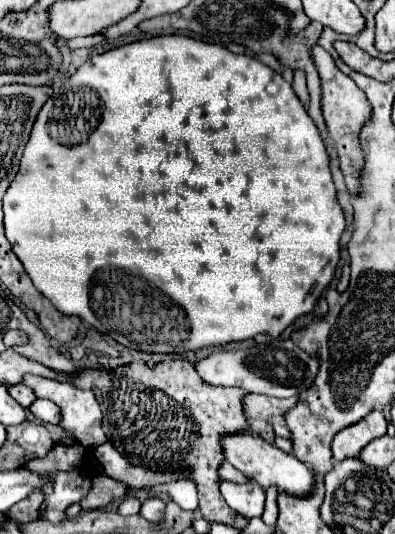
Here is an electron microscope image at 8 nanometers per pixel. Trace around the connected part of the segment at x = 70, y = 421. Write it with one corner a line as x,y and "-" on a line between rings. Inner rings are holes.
25,374
23,382
35,392
37,398
47,398
47,400
55,402
61,408
61,412
63,412
61,426
73,436
75,442
79,442
79,444
83,444
87,448
93,448
93,446
99,446
99,444
107,442
107,436
101,430
103,414
101,414
99,402
91,394
91,390
79,390
77,386
71,386
69,382
59,382
59,380
51,380
51,378
35,376
35,374

